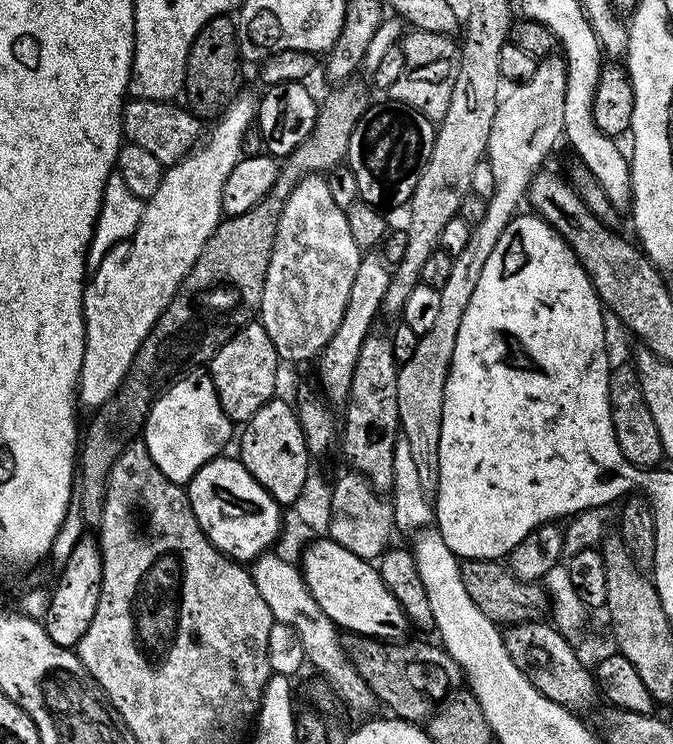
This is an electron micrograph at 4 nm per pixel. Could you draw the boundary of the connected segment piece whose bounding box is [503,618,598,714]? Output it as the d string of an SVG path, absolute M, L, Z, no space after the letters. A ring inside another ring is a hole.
M537 618L527 620L521 624L514 624L503 629L504 645L514 658L514 666L530 678L530 682L539 692L546 694L550 702L558 702L558 706L568 708L577 714L584 711L598 700L595 675L580 661L580 656L575 652L573 641L566 639L552 622Z

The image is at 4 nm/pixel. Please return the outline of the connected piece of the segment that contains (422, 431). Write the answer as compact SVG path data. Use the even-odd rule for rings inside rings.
M560 54L541 59L529 80L517 83L513 92L505 91L493 125L490 126L486 162L494 174L496 189L488 199L488 209L481 223L472 228L472 237L462 251L455 253L450 278L446 286L440 288L440 309L438 319L425 336L415 341L416 349L405 364L397 371L397 414L399 431L410 446L414 462L421 466L436 464L438 442L440 441L440 419L444 401L444 383L448 381L448 369L452 363L452 351L458 334L458 326L474 286L486 266L486 258L497 251L496 243L508 228L512 215L520 200L525 199L528 185L533 176L545 167L544 159L556 148L556 143L564 136L564 103L566 102L566 82L568 65Z

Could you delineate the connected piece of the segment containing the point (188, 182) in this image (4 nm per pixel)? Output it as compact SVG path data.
M228 112L216 124L212 132L212 141L203 148L197 147L188 153L183 160L176 161L165 171L158 190L144 205L144 213L136 233L130 237L132 249L128 252L128 265L117 276L96 276L86 288L84 306L84 361L80 367L78 396L88 404L104 404L115 397L128 367L133 367L136 354L140 350L149 332L156 326L164 309L168 307L180 283L188 277L190 270L198 262L202 250L209 238L216 233L222 222L222 186L226 186L226 178L230 170L240 160L240 141L245 139L248 120L244 116L235 116Z

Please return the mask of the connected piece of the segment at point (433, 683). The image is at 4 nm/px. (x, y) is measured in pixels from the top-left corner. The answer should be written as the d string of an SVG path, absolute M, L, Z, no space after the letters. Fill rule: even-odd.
M348 634L343 637L344 649L353 666L362 674L366 686L376 695L381 705L385 704L387 710L393 717L408 720L412 724L419 725L427 721L428 717L436 710L437 704L447 698L449 692L459 689L462 684L462 673L458 662L449 652L444 651L439 643L427 644L424 640L412 640L409 644L405 642L393 642L391 640L378 640L374 636L358 636Z

